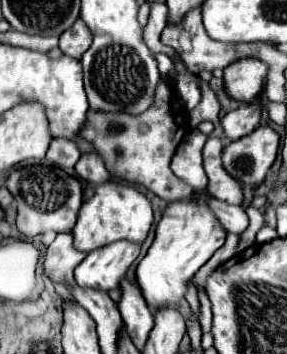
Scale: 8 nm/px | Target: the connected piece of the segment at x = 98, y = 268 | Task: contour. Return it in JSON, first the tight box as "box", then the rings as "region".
{"box":[74,239,142,291],"region":[[[126,239],[114,245],[104,245],[86,255],[86,259],[74,269],[76,283],[82,287],[94,287],[110,291],[118,287],[128,267],[140,255],[142,243],[132,243]]]}

